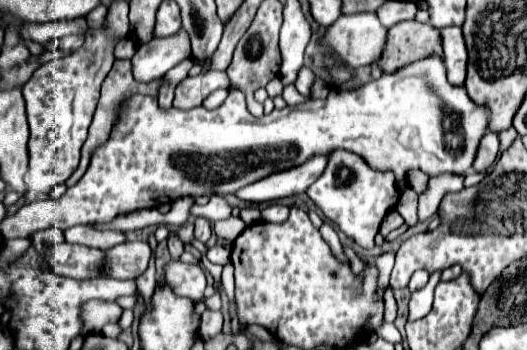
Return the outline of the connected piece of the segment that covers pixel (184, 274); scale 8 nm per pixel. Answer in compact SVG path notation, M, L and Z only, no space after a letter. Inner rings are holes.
M171 261L167 265L167 285L179 297L203 299L205 273L199 265L187 265L183 261Z

